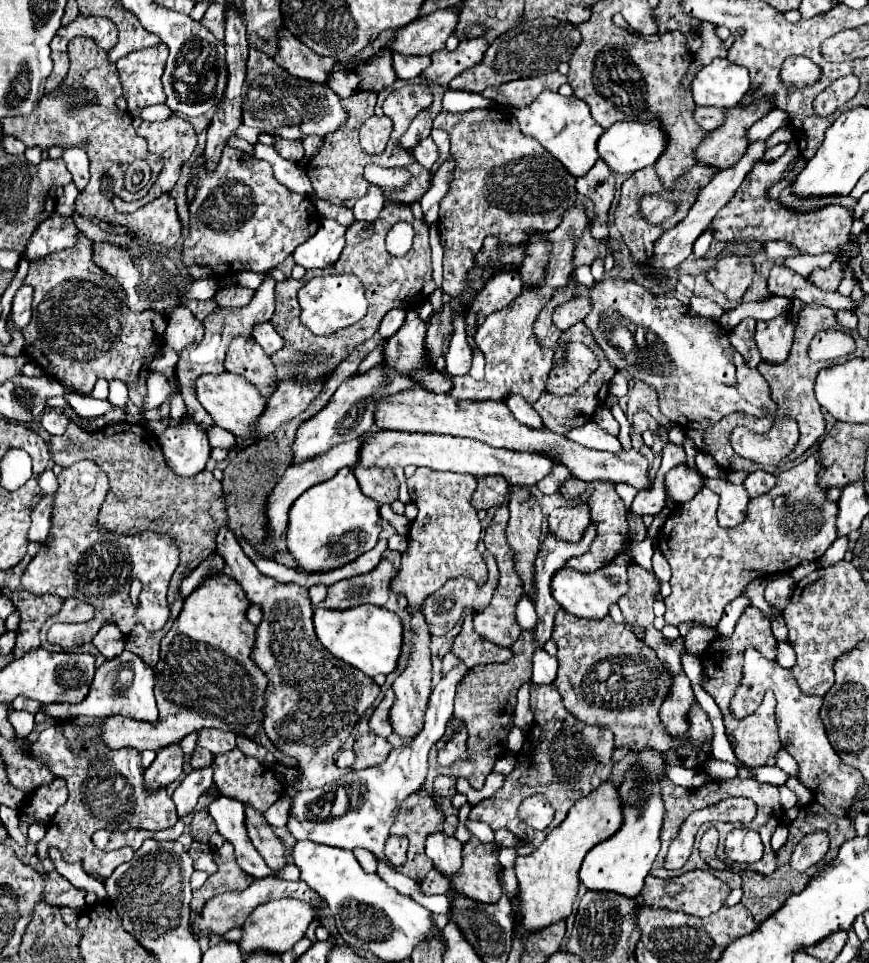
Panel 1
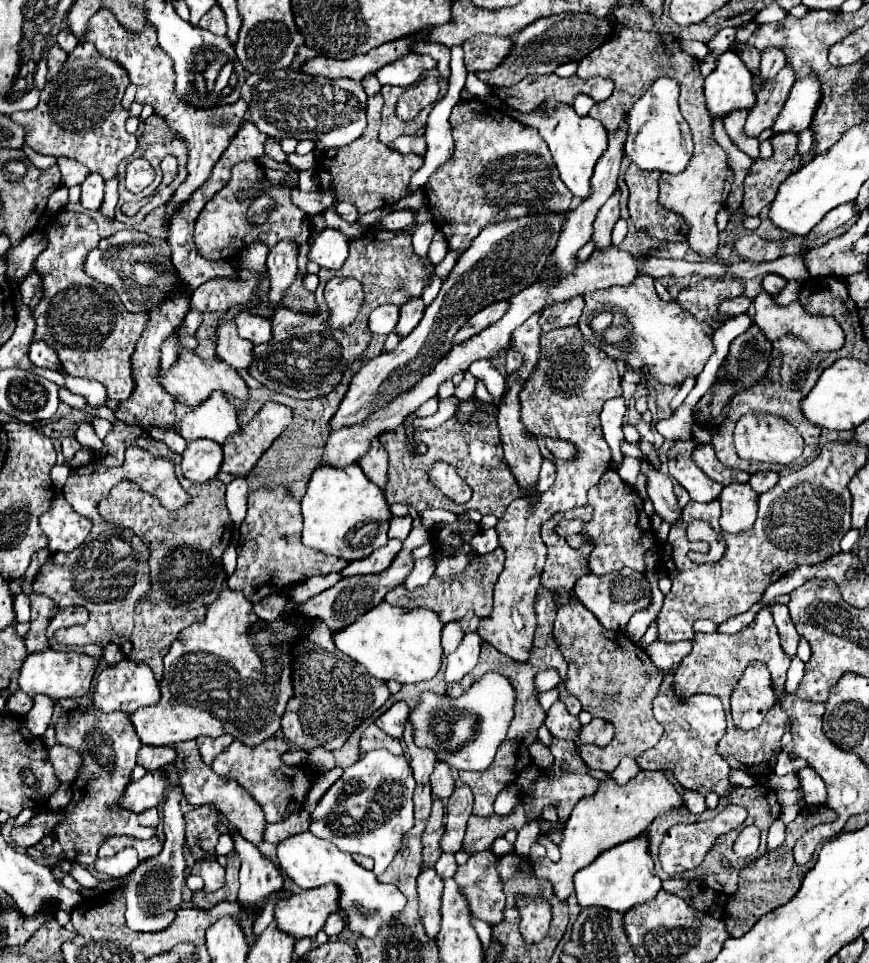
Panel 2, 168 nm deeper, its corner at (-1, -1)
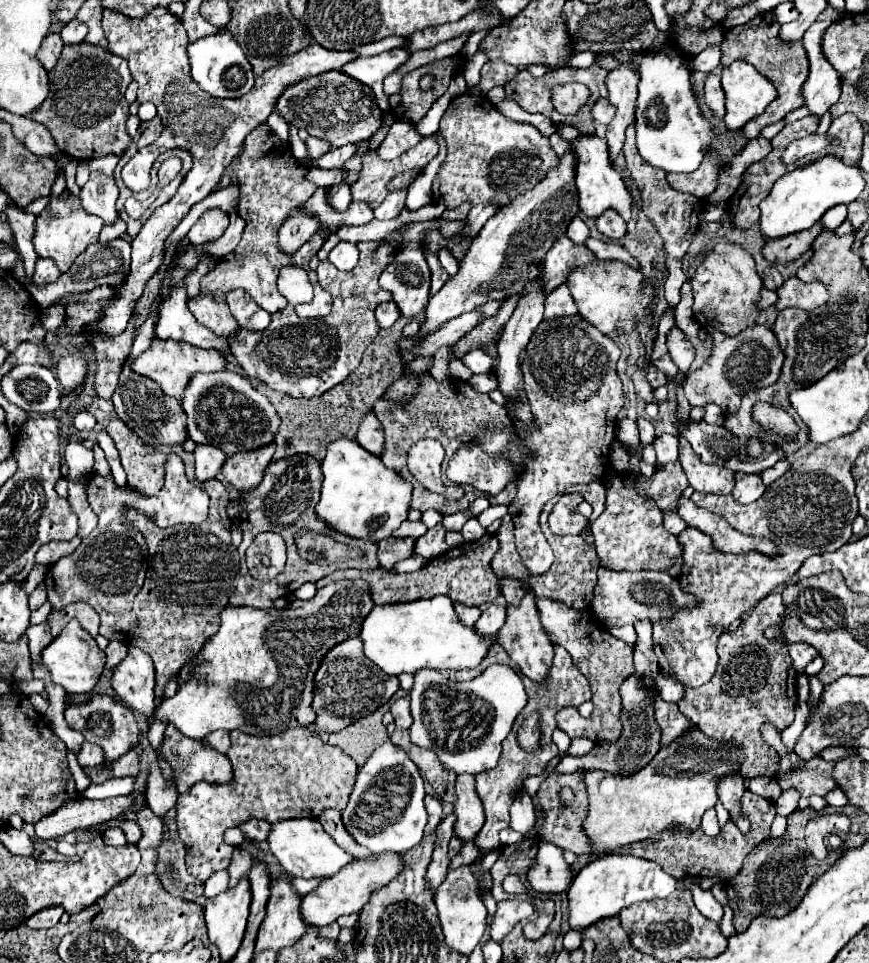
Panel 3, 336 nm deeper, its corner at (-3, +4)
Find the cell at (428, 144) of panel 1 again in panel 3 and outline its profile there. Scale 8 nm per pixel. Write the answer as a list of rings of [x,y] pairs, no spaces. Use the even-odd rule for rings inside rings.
[[[395,122],[391,126],[385,142],[379,146],[377,154],[383,160],[393,160],[393,158],[401,156],[403,152],[407,152],[409,148],[413,148],[419,140],[421,140],[421,136],[409,122]]]

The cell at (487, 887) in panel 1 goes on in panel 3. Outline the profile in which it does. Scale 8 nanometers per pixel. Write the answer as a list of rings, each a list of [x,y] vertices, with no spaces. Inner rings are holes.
[[[503,900],[497,904],[497,912],[491,924],[491,938],[501,944],[501,940],[513,930],[513,926],[523,920],[529,918],[533,914],[533,904],[527,900]]]

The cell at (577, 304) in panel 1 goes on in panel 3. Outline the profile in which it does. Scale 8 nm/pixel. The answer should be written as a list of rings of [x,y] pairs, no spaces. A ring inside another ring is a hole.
[[[565,284],[545,296],[545,318],[573,316],[573,314],[577,314],[577,306]]]

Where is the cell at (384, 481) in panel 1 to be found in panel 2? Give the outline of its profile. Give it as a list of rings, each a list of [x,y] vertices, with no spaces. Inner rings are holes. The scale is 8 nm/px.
[[[377,439],[371,443],[369,453],[365,457],[361,457],[359,467],[363,469],[363,473],[367,475],[369,481],[373,481],[379,489],[385,489],[389,461],[387,461],[387,451],[383,449],[383,445],[379,445]]]

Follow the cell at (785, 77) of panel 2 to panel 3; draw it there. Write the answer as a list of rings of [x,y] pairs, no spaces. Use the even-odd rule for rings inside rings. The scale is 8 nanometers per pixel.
[[[763,12],[763,14],[755,16],[753,20],[749,20],[747,24],[731,28],[725,34],[725,40],[721,44],[721,64],[723,66],[729,66],[735,60],[745,60],[745,62],[753,64],[759,74],[769,78],[779,92],[777,98],[767,108],[767,112],[763,112],[761,116],[757,116],[743,128],[743,134],[747,138],[757,138],[765,126],[783,120],[789,112],[801,108],[805,102],[805,100],[801,100],[801,88],[809,74],[809,58],[805,58],[805,48],[803,48],[801,40],[797,44],[785,44],[779,38],[779,28],[781,28],[781,24],[777,24],[773,20],[773,12]]]

